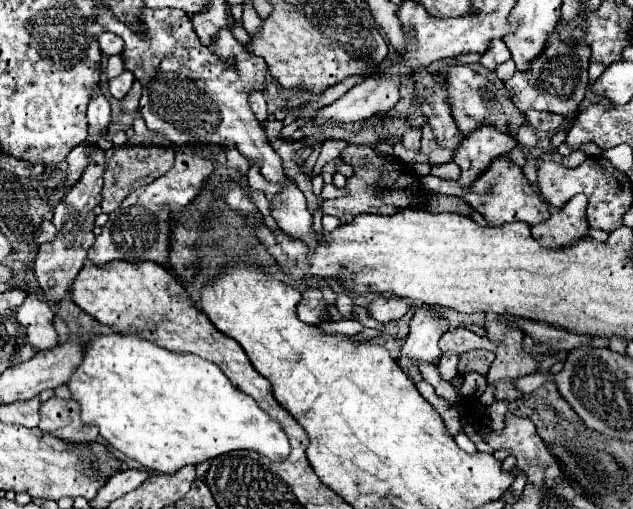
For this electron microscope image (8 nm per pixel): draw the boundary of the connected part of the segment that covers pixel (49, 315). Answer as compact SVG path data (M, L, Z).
M30 293L28 299L16 311L18 323L26 325L28 341L36 351L48 351L58 345L58 333L54 329L54 313L52 309L42 303L36 293Z

